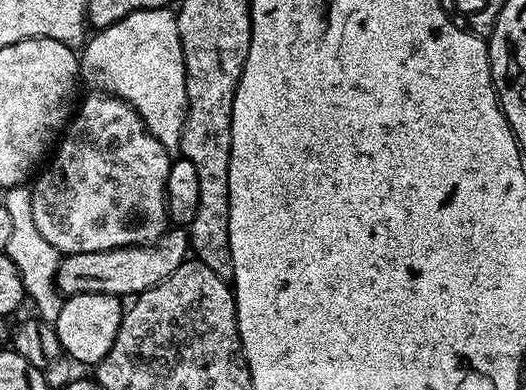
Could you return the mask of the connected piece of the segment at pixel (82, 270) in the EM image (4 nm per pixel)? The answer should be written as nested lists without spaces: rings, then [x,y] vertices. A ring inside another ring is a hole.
[[[175,226],[163,233],[163,237],[154,244],[134,244],[128,248],[114,248],[113,250],[93,250],[85,254],[66,253],[59,261],[59,269],[55,276],[55,286],[64,297],[77,294],[109,294],[120,298],[134,298],[140,292],[157,286],[157,282],[165,282],[177,266],[181,266],[189,256],[189,236],[182,227]]]

